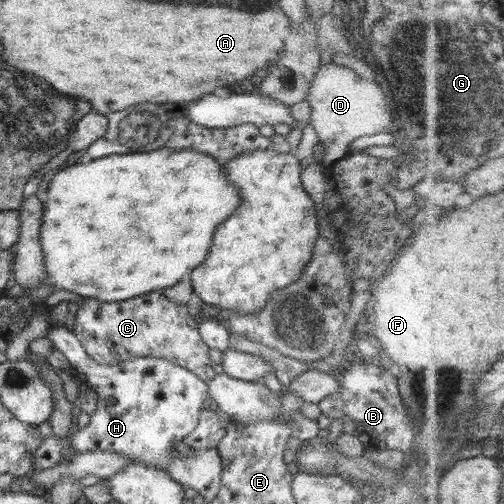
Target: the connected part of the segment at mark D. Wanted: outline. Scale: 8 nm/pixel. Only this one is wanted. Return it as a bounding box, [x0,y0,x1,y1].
[303,60,397,167]

